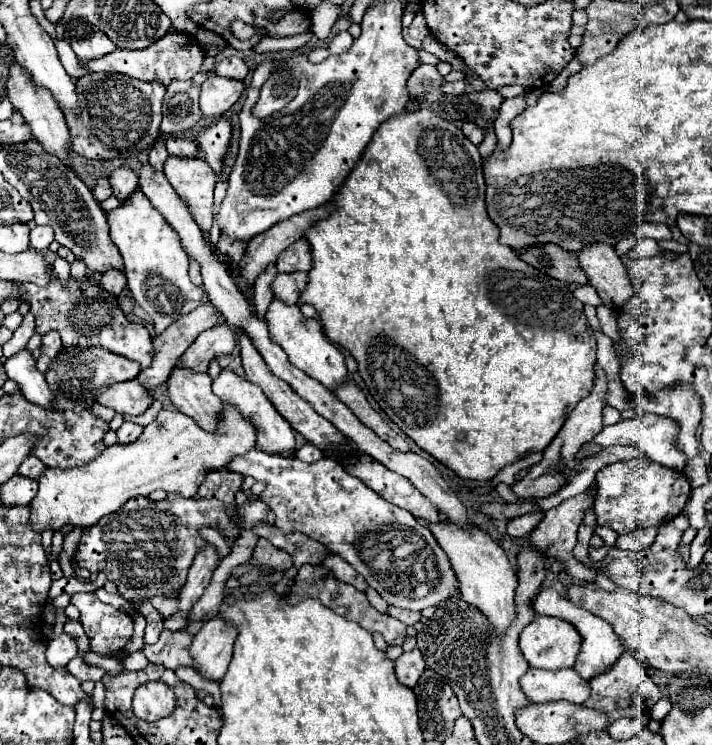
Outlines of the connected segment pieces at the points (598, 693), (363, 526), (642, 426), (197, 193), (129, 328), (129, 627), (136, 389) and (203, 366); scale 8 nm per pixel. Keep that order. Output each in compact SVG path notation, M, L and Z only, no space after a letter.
M623 651L621 657L613 663L613 667L589 679L589 687L591 697L585 701L585 707L599 707L601 711L609 711L609 721L615 721L619 717L639 717L641 703L645 699L649 707L653 707L661 699L657 685L651 681L645 667L641 667L641 663L629 651Z
M253 449L235 459L229 469L263 481L267 487L259 499L275 511L275 523L283 531L301 531L345 557L389 605L423 611L457 591L451 563L429 527L409 511L385 501L361 479L349 475L341 461L323 457L317 463L303 463Z
M641 411L637 417L633 419L621 419L615 425L605 425L591 443L599 445L599 447L613 447L613 445L635 445L639 447L651 461L669 467L669 469L681 469L683 467L683 459L681 453L673 447L673 435L677 435L677 423L673 423L673 419L665 419L653 413L645 413Z
M169 157L165 163L165 177L187 203L195 223L203 233L213 225L213 189L217 173L203 159Z
M51 273L49 283L45 287L39 287L35 283L13 283L13 285L23 291L19 295L19 301L27 301L31 305L31 313L37 319L35 331L39 335L45 335L47 331L57 331L61 335L63 349L103 347L131 361L137 361L141 367L149 367L153 345L147 327L131 323L121 311L119 299L107 293L101 287L101 283L95 281L93 277L85 277L83 281L69 277L69 281L63 285L61 279L55 273Z
M75 593L71 603L81 613L81 625L95 653L111 655L125 649L133 637L133 619L129 613L115 609L97 599L95 593Z
M135 379L119 385L111 385L97 397L99 405L111 407L121 415L141 415L151 405L151 393L141 387Z
M223 323L203 331L191 347L181 355L181 363L185 367L193 367L193 371L207 371L207 365L213 357L227 355L235 347L235 331Z

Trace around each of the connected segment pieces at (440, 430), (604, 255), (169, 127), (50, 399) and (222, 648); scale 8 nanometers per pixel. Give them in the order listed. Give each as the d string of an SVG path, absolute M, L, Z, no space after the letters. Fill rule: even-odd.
M421 107L417 111L391 115L379 125L367 149L363 151L361 161L357 161L357 165L351 169L331 203L331 213L325 219L315 221L303 235L313 253L313 267L307 273L309 281L301 291L299 303L309 303L311 307L315 307L325 335L333 343L345 347L355 357L361 379L365 381L369 393L379 403L379 407L387 413L387 417L421 449L425 449L429 455L439 459L463 479L493 479L505 465L511 465L527 457L529 453L543 451L563 427L569 411L573 411L573 407L593 389L597 345L593 333L589 333L583 303L575 301L567 285L547 275L541 277L541 273L525 265L511 247L497 241L497 225L489 219L485 211L483 161L477 147L461 133L461 129L457 129L451 121L447 121L433 109ZM531 279L539 279L543 287L525 287L531 285Z
M593 243L575 255L589 279L589 285L593 285L603 299L603 305L619 307L625 299L629 299L629 295L633 295L629 273L615 253L615 247L607 243Z
M173 81L169 85L163 99L161 121L161 133L165 137L181 137L201 119L197 95L199 85L195 85L193 81Z
M21 351L9 357L5 361L5 371L7 371L7 377L19 385L19 391L25 395L27 401L39 407L55 409L55 395L49 389L45 375L37 371L35 359L31 357L29 351Z
M219 617L203 623L189 645L191 659L197 663L195 669L203 679L217 683L225 675L231 661L235 637L235 627L223 623Z

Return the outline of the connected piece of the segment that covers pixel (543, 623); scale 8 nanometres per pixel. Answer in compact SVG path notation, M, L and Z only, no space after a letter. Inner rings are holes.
M535 617L519 635L519 649L529 667L563 669L575 663L581 647L577 629L557 617Z

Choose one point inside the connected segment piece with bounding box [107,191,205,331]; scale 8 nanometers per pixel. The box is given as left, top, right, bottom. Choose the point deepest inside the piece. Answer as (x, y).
(156, 265)

